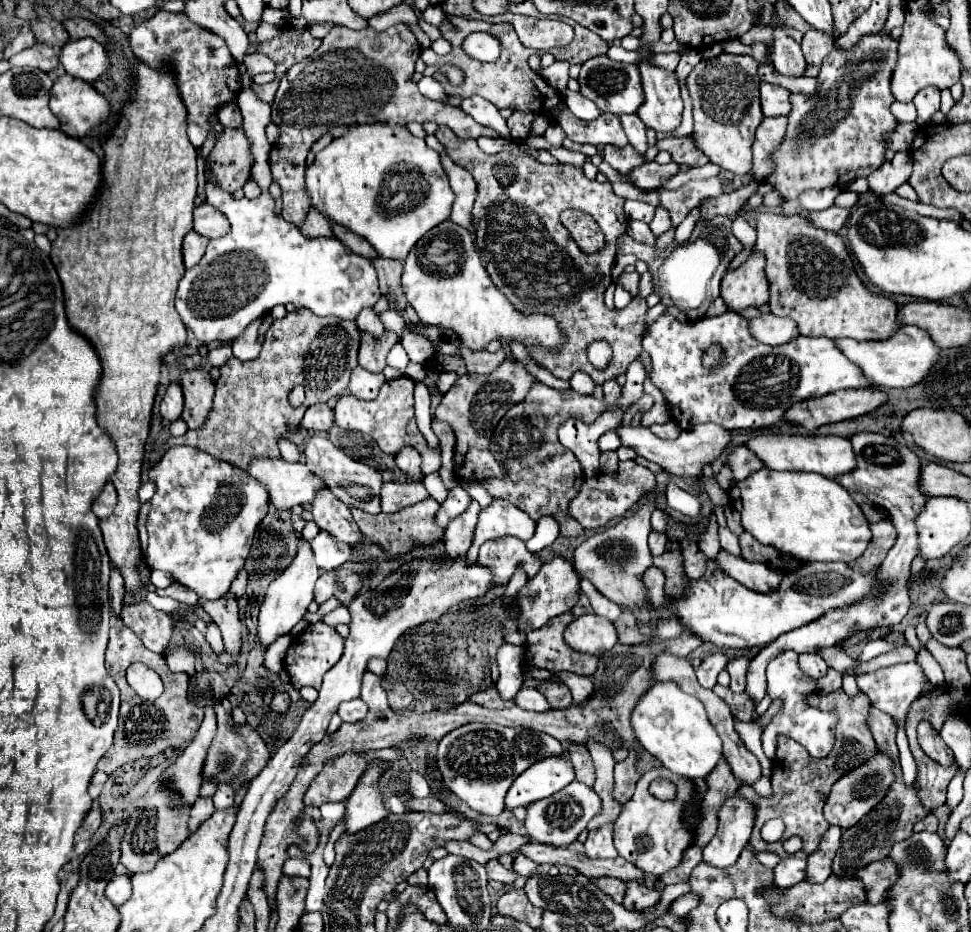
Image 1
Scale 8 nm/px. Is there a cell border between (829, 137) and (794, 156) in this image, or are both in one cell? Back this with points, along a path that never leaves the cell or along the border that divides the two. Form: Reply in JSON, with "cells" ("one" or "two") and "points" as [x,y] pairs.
{"cells":"one","points":[[812,151]]}

